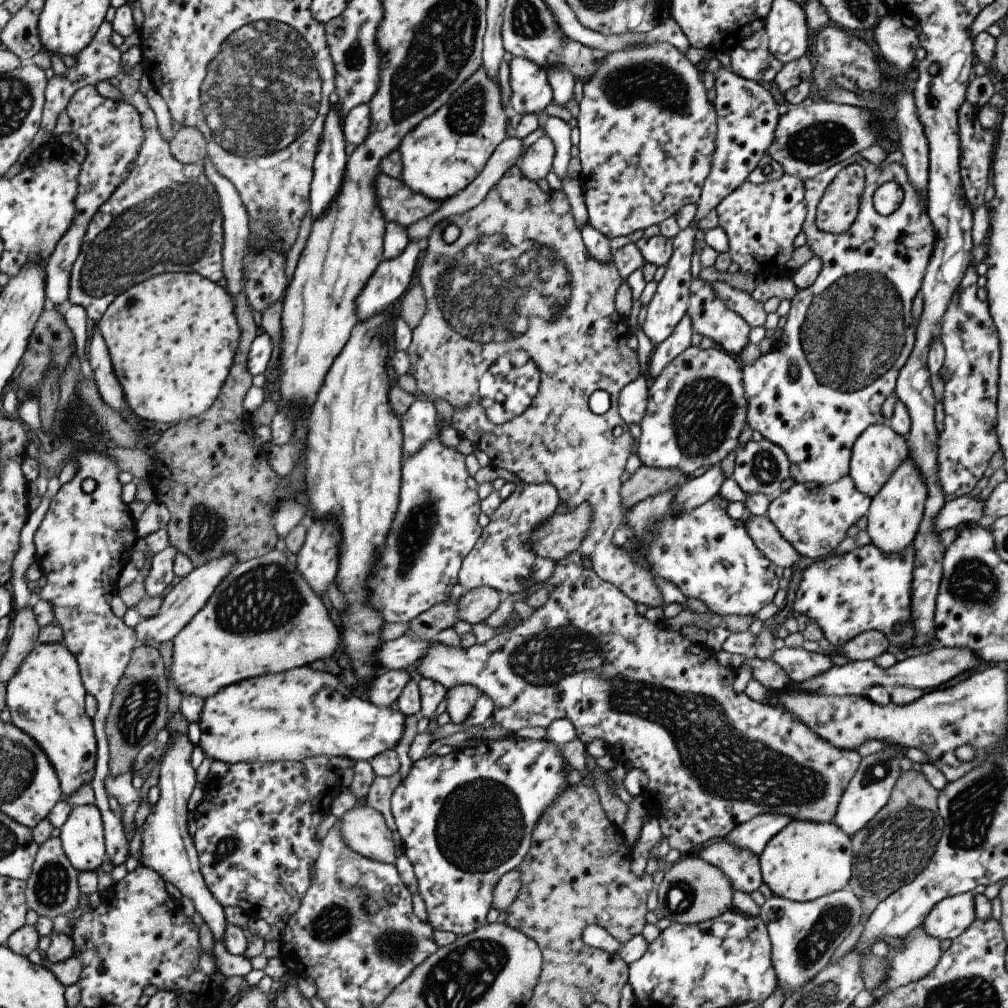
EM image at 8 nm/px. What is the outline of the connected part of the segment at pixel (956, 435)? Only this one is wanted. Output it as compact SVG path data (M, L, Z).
M968 267L960 287L956 288L956 292L948 304L946 314L942 316L940 342L945 348L945 361L939 376L944 381L944 394L941 401L945 418L938 441L938 484L942 486L942 492L944 492L947 502L969 494L984 476L990 458L997 450L1000 450L996 429L1001 346L988 301L982 301L976 295L979 288L976 281L981 271Z

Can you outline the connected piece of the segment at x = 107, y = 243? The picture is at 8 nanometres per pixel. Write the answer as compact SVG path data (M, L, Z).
M136 90L130 101L142 118L144 144L128 178L112 192L88 224L70 276L68 304L82 306L87 317L96 322L104 316L115 296L160 273L198 273L214 284L224 283L223 214L218 192L204 174L203 162L185 165L172 156L169 142L159 133L159 115L153 95Z

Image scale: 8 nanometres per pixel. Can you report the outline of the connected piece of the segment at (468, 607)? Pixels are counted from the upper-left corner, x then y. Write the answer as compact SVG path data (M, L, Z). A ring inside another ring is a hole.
M488 586L465 590L458 599L458 618L471 625L483 622L502 602L502 593Z

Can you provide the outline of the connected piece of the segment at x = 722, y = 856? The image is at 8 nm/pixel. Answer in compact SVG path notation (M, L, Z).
M723 840L713 841L695 850L694 854L720 868L735 891L752 894L763 883L759 856L734 844Z

